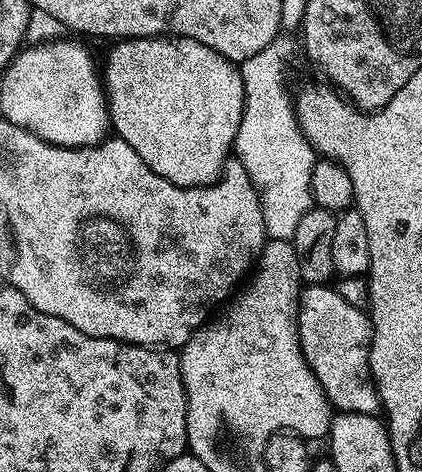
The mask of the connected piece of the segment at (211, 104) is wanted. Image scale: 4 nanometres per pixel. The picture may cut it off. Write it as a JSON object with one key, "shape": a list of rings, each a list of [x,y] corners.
{"shape":[[[162,35],[160,37],[130,37],[116,42],[117,45],[109,53],[105,65],[103,61],[103,84],[105,95],[109,103],[109,119],[111,129],[120,140],[125,141],[133,148],[135,155],[155,171],[167,183],[178,185],[184,189],[194,189],[204,185],[212,185],[221,175],[221,170],[225,168],[226,161],[230,160],[233,153],[233,140],[239,131],[239,123],[243,119],[243,107],[245,106],[245,96],[243,95],[243,79],[241,70],[234,62],[228,61],[219,51],[207,47],[190,37],[175,37],[172,35]]]}

